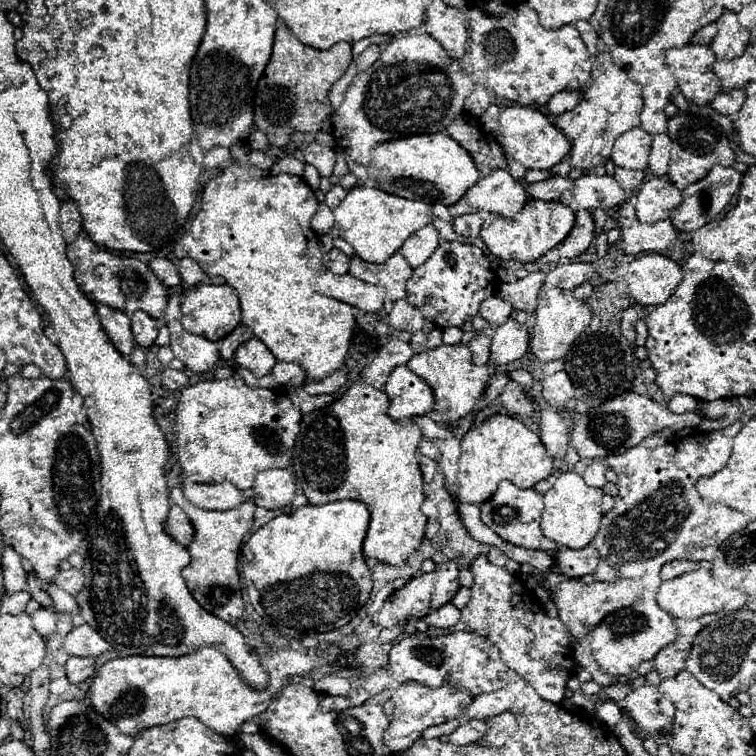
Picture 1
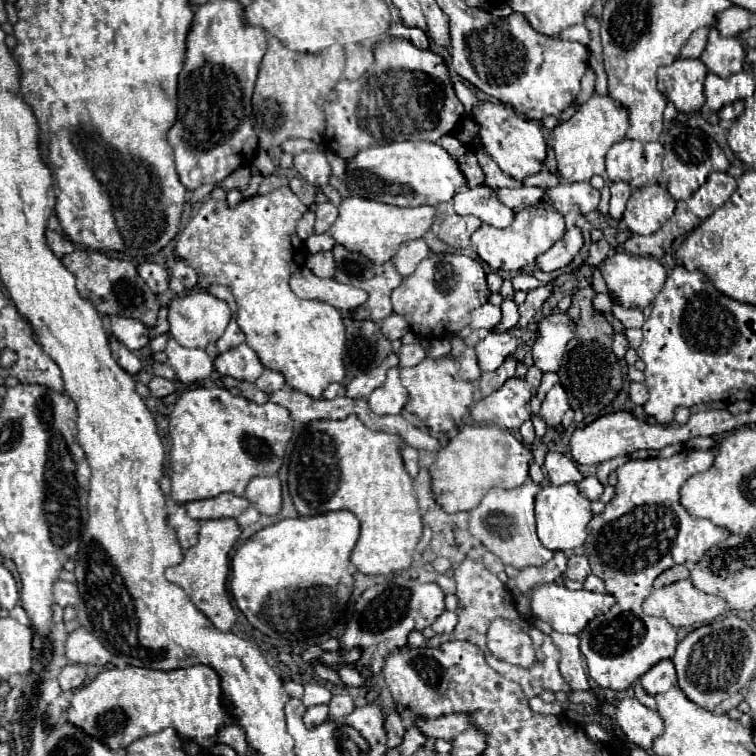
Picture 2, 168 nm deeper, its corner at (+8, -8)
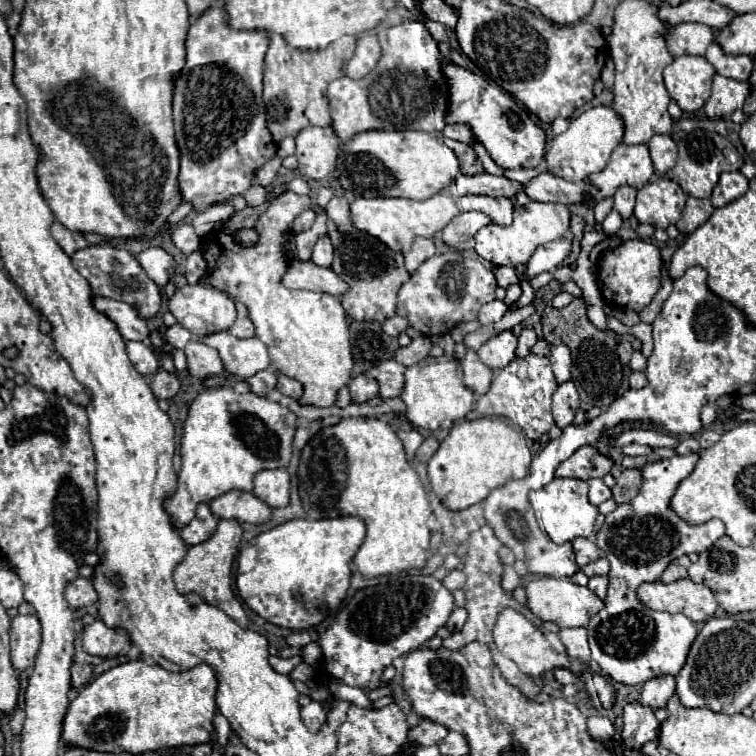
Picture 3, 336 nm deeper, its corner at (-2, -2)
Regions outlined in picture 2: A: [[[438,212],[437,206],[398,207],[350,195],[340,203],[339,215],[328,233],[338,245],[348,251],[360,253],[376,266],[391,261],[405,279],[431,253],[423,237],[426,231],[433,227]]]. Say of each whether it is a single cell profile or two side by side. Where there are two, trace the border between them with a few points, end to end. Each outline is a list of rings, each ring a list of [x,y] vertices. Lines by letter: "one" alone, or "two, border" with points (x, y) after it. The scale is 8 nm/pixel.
A: two, border (422, 238), (404, 242), (396, 250), (391, 260)

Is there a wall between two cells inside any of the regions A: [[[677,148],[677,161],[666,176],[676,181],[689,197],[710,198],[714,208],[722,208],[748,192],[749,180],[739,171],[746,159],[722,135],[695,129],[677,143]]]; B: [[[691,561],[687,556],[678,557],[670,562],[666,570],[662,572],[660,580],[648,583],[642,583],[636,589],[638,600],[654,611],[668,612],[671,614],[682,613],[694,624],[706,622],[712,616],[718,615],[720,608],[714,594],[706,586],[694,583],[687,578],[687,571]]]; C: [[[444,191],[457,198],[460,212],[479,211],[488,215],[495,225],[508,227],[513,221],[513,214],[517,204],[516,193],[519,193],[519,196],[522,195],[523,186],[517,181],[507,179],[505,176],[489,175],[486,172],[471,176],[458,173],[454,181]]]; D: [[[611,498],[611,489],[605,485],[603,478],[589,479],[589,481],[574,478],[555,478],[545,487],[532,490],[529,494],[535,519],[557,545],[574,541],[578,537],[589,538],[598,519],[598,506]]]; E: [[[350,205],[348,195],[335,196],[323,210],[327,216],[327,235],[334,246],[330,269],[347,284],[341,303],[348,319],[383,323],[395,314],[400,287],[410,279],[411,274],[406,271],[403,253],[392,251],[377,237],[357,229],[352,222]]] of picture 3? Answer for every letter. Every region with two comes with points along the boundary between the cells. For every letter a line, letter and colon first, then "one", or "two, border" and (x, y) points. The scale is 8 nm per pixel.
A: two, border (738, 171), (724, 171), (718, 177), (717, 183), (711, 190), (710, 197)
B: two, border (686, 578), (680, 578), (667, 583), (658, 580)
C: two, border (457, 198), (464, 194), (483, 194), (491, 197), (506, 196), (515, 201)
D: two, border (587, 481), (587, 498), (597, 506)
E: one

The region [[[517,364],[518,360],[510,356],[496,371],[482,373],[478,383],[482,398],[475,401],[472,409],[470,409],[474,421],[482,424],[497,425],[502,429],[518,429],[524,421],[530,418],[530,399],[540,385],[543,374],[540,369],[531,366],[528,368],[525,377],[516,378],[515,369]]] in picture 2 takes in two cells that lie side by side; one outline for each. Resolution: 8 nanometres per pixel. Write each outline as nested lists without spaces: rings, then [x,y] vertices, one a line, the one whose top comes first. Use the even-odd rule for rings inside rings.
[[[510,356],[507,361],[504,361],[504,363],[500,365],[499,369],[496,369],[496,371],[483,372],[482,376],[480,376],[480,382],[478,383],[482,398],[488,397],[488,395],[500,389],[508,379],[515,377],[517,364],[518,360]]]
[[[531,366],[525,377],[508,379],[497,391],[475,401],[470,409],[472,419],[502,429],[518,429],[530,418],[530,399],[540,385],[542,376],[540,369]]]

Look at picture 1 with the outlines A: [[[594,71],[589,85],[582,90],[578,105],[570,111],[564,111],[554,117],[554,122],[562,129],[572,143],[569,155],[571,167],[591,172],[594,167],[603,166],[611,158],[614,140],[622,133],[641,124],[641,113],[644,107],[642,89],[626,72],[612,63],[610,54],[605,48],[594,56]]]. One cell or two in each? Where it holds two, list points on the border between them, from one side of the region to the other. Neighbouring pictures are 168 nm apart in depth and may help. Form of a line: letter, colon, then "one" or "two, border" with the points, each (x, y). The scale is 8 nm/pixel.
A: one

